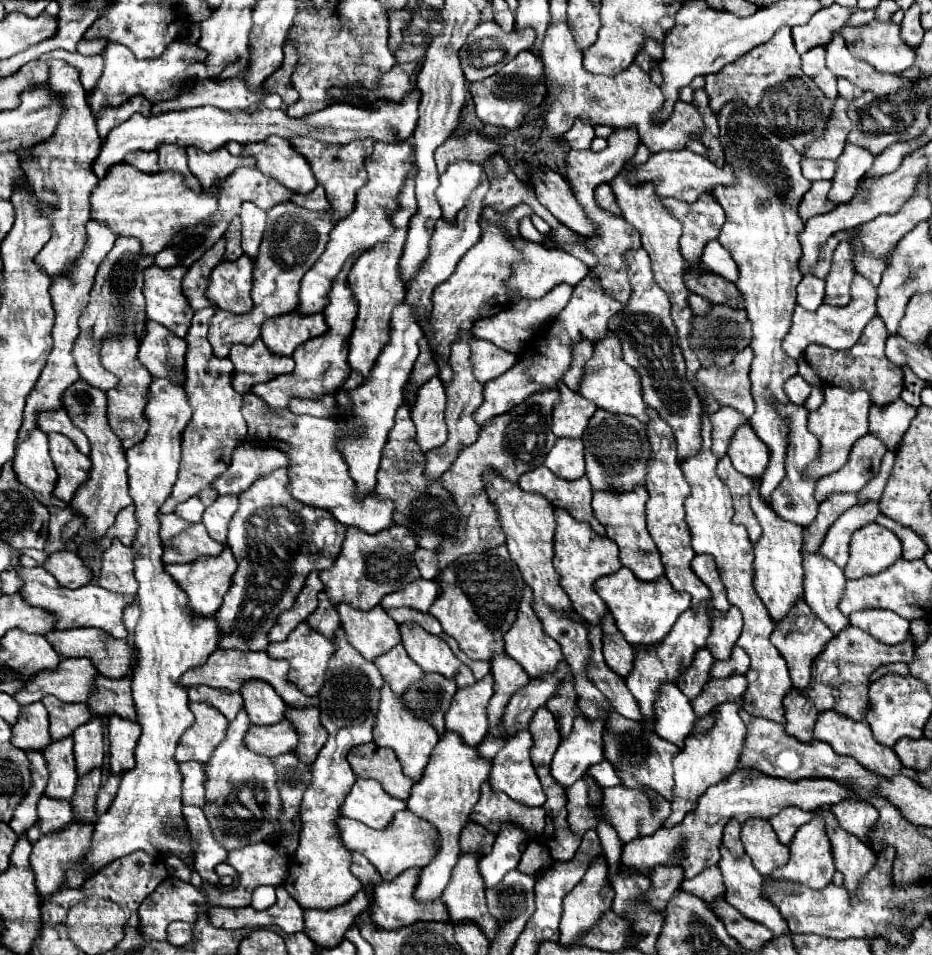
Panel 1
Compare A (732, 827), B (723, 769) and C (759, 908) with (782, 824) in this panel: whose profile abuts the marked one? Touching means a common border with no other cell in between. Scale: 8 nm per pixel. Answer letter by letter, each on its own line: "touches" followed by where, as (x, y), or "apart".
A: apart
B: apart
C: apart

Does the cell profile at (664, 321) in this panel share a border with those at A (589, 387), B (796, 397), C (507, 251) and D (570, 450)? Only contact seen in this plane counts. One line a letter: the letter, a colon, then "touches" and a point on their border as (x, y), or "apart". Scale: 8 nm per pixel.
A: touches (631, 366)
B: apart
C: apart
D: apart

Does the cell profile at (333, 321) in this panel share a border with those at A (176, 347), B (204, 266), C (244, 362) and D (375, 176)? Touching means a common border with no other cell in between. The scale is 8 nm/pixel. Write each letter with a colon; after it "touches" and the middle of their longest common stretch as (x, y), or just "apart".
A: apart
B: apart
C: touches (275, 376)
D: touches (333, 283)

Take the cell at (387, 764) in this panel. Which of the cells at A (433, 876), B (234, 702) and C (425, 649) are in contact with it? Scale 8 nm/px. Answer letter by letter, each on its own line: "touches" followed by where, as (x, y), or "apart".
A: touches (411, 790)
B: apart
C: apart

